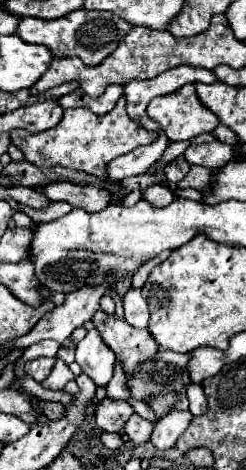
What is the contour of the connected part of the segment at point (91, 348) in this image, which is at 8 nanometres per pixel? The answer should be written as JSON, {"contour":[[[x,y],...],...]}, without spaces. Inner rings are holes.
{"contour":[[[89,330],[87,336],[77,344],[75,362],[81,366],[83,372],[87,372],[87,376],[93,378],[95,386],[105,388],[113,378],[115,354],[111,354],[111,350],[103,346],[97,330]]]}

